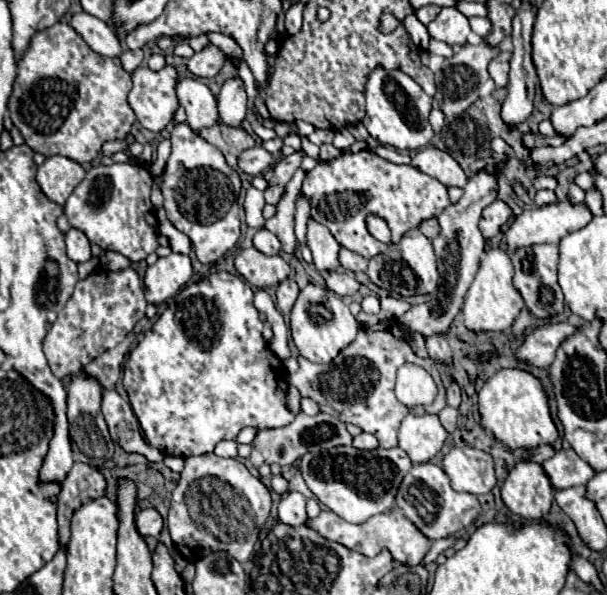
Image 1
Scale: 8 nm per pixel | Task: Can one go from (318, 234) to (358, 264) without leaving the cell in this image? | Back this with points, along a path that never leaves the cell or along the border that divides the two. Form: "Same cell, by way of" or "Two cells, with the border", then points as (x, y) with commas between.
Two cells, with the border (340, 269), (340, 261), (338, 256), (339, 251), (342, 248)

